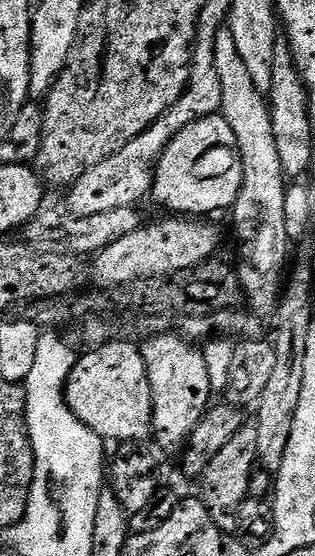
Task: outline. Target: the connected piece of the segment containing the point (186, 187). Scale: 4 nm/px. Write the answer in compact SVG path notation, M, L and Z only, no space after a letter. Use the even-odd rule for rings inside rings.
M217 114L208 118L200 119L195 123L188 125L182 129L168 144L164 150L163 155L158 161L157 169L160 173L160 184L157 184L160 188L160 192L164 192L164 198L170 200L170 210L176 212L186 212L182 210L199 210L202 214L216 214L220 212L220 186L210 186L206 184L202 178L204 174L221 173L219 169L209 169L205 162L202 161L204 154L208 151L213 151L221 148L237 149L239 142L230 128L230 124L226 122L222 115Z

